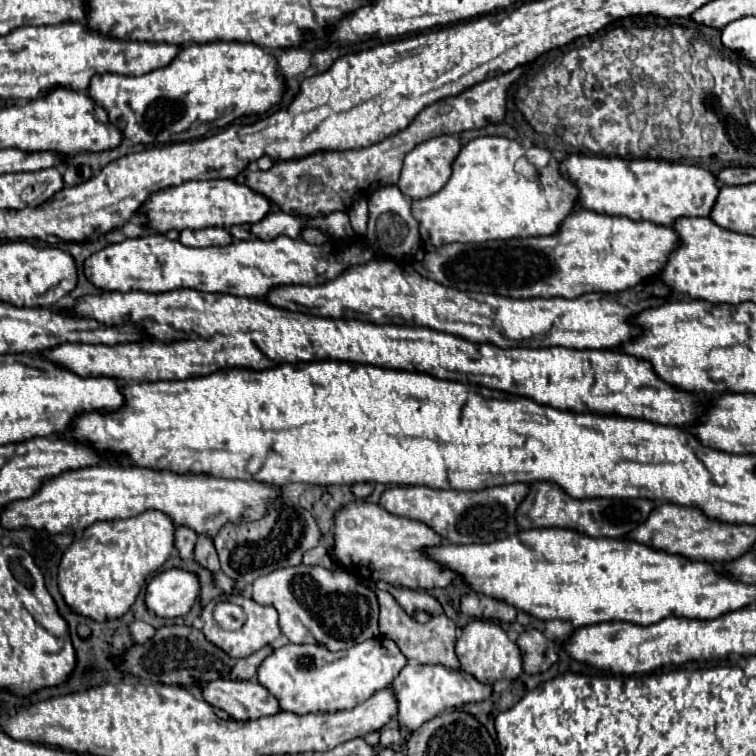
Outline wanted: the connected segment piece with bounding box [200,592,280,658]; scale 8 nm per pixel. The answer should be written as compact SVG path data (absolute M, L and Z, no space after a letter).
M238 592L232 594L232 602L234 602L234 604L240 604L240 606L244 608L244 612L246 612L246 622L244 622L244 626L242 626L238 632L226 632L226 630L222 630L222 628L214 622L214 618L212 618L214 602L210 602L210 604L206 604L206 606L202 608L202 614L200 614L200 618L204 620L202 634L204 634L204 638L206 638L208 642L212 642L214 646L218 646L220 650L224 650L224 652L226 652L228 656L232 656L232 658L246 658L246 656L254 654L256 650L260 650L262 646L266 646L266 644L270 644L270 642L274 642L274 640L278 638L278 634L280 634L278 612L276 612L272 606L262 606L262 604L254 602L252 598L246 598L246 596L238 594Z

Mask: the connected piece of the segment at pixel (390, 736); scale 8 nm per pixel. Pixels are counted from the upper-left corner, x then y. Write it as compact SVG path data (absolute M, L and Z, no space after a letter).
M382 730L380 732L380 744L382 746L396 746L402 742L400 730Z

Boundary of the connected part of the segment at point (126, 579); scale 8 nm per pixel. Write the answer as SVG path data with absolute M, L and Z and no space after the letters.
M146 510L134 518L126 520L108 520L108 522L94 522L84 530L84 536L80 540L74 540L74 544L64 552L64 558L58 566L58 588L78 614L88 614L88 618L120 618L128 612L128 608L134 604L136 596L140 594L140 588L144 586L150 572L156 572L172 554L174 550L174 522L170 516L166 516L160 510Z

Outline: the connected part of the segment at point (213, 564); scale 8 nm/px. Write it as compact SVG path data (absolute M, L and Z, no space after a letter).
M206 534L198 536L194 558L196 558L196 562L200 562L204 568L208 568L212 572L220 570L220 562L218 562L218 554L216 554L216 548L214 548L214 540L210 536L206 536Z

